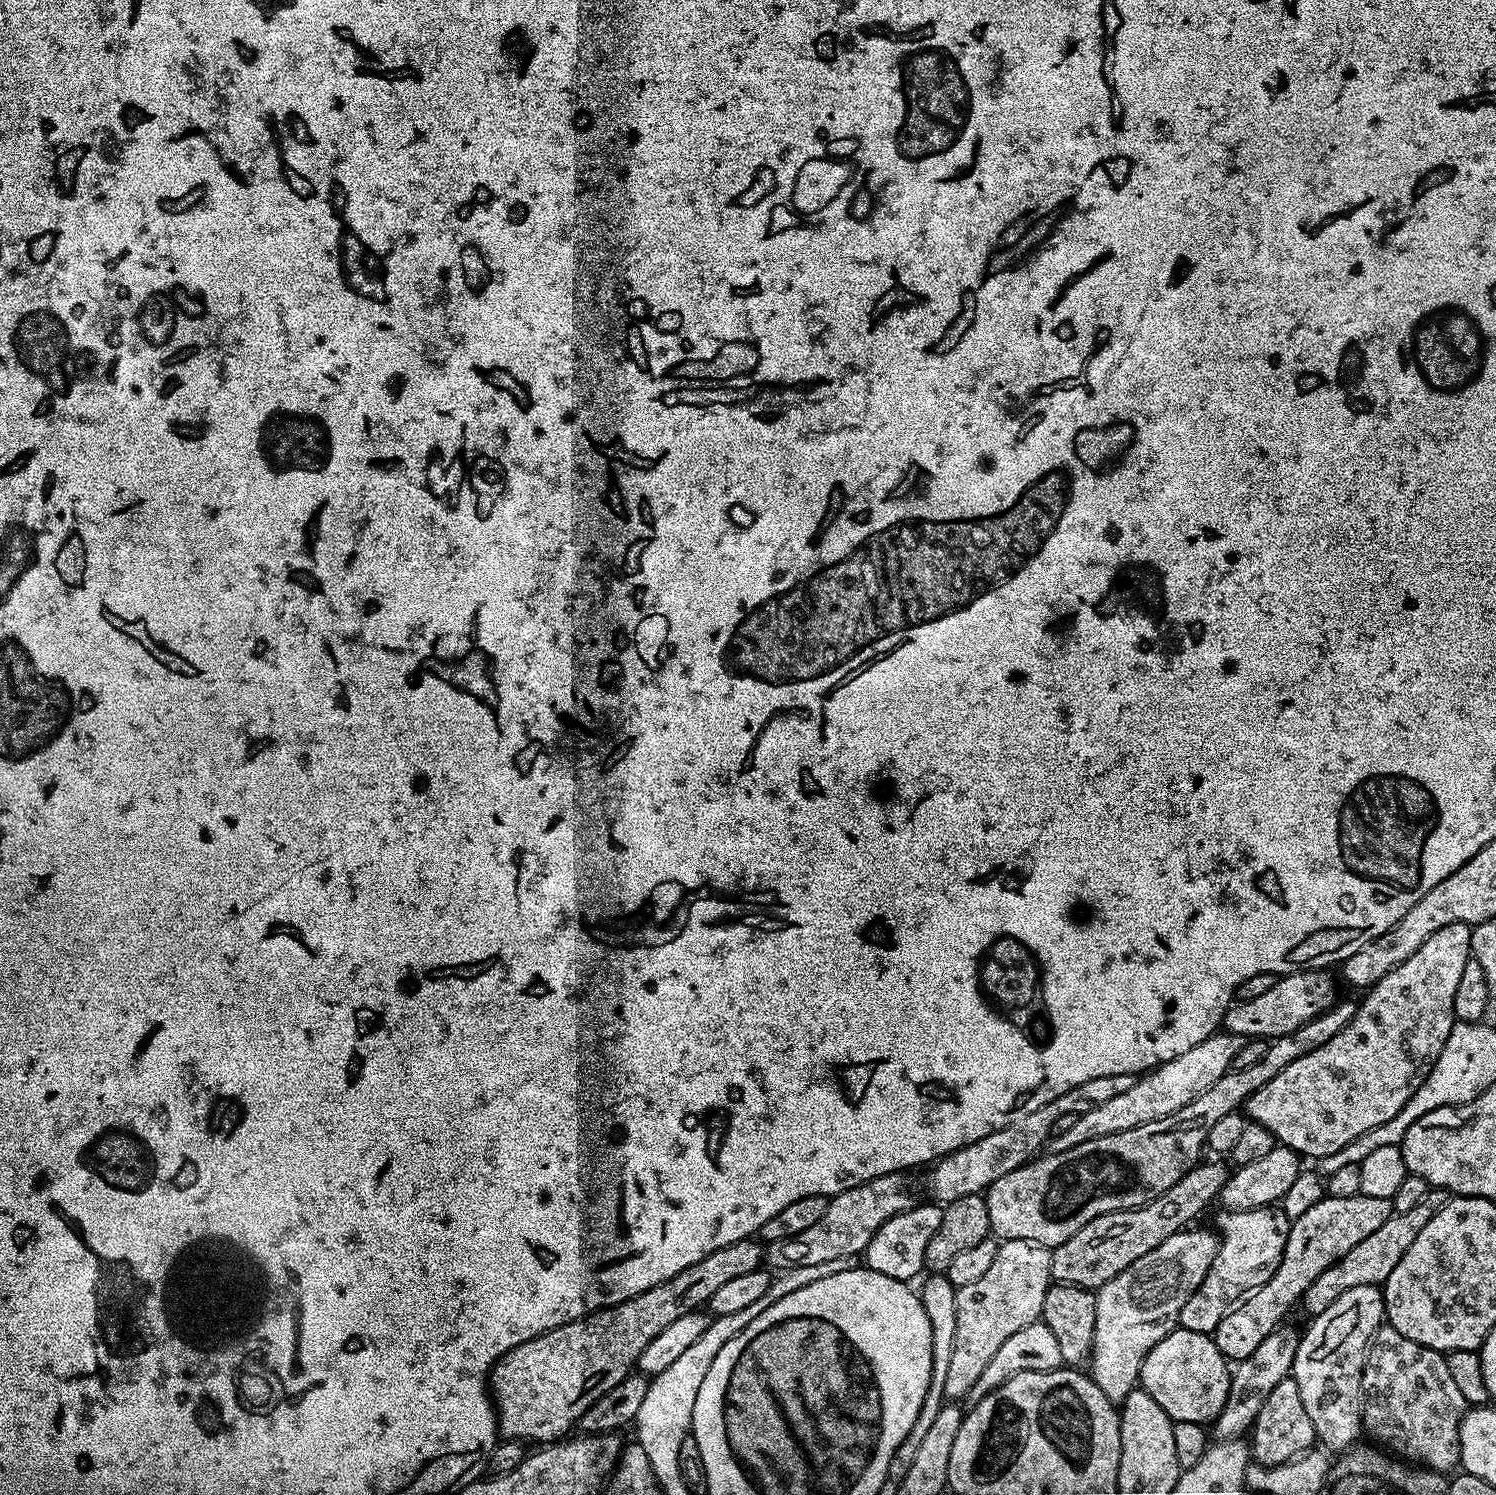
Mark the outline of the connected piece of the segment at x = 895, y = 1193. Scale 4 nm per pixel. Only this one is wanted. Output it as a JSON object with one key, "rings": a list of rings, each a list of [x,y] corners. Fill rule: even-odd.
{"rings":[[[900,1174],[879,1176],[831,1197],[820,1221],[814,1222],[809,1229],[802,1230],[801,1234],[792,1238],[772,1240],[765,1245],[767,1267],[778,1270],[814,1270],[827,1261],[861,1255],[867,1249],[870,1238],[886,1221],[913,1206],[914,1198],[904,1179],[906,1178]]]}

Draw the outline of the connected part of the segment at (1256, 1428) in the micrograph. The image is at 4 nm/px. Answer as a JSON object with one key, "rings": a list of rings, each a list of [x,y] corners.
{"rings":[[[1289,1378],[1274,1386],[1262,1410],[1258,1410],[1258,1418],[1250,1429],[1251,1436],[1250,1456],[1261,1468],[1288,1464],[1305,1455],[1317,1443],[1314,1422],[1310,1422],[1310,1414],[1306,1414],[1306,1406],[1302,1406],[1302,1393],[1296,1380]]]}

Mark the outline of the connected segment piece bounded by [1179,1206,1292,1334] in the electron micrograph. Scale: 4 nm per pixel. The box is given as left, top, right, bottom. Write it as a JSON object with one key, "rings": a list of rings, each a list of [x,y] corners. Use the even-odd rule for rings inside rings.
{"rings":[[[1280,1206],[1219,1213],[1215,1231],[1218,1243],[1214,1262],[1202,1278],[1202,1286],[1186,1298],[1186,1306],[1180,1311],[1179,1327],[1195,1332],[1215,1333],[1218,1322],[1244,1297],[1258,1290],[1258,1286],[1270,1282],[1278,1262],[1282,1262],[1282,1253],[1286,1251],[1286,1238],[1292,1229],[1292,1221]]]}

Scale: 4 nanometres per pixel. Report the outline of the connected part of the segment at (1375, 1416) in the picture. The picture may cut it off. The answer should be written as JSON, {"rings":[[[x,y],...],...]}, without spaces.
{"rings":[[[1428,1359],[1432,1360],[1364,1361],[1362,1428],[1389,1453],[1421,1468],[1448,1474],[1460,1463],[1460,1427],[1470,1401],[1448,1369],[1447,1359]]]}

